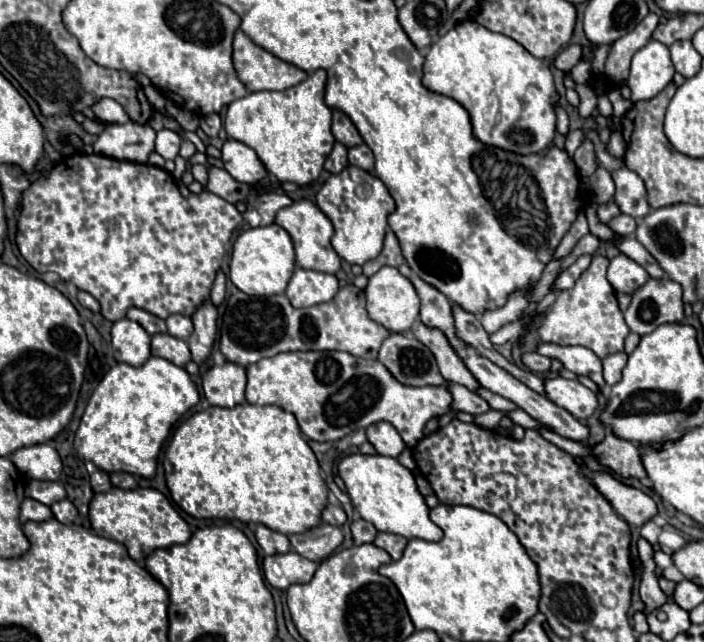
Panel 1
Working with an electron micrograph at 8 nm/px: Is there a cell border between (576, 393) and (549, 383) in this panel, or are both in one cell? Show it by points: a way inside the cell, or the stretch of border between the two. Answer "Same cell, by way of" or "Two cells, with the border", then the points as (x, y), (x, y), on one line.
Same cell, by way of (562, 386)

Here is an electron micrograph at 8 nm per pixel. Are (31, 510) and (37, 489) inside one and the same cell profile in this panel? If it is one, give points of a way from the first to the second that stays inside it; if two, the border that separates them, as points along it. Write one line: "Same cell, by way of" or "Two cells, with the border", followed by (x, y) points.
Two cells, with the border (25, 497), (32, 498), (32, 500), (37, 500), (38, 502), (46, 504), (46, 506), (50, 507)

